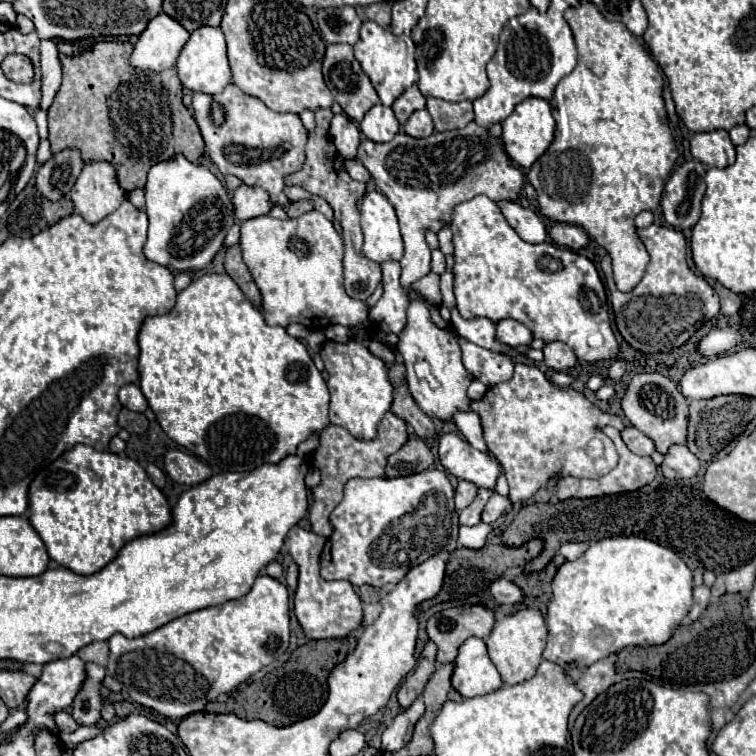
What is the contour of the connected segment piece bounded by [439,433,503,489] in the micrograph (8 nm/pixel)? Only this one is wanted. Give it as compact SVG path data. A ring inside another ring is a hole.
M455 433L441 437L439 461L451 475L485 489L495 489L495 483L503 471L495 457L473 449L467 439Z

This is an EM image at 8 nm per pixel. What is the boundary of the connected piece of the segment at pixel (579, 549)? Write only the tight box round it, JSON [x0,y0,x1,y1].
[559,543,589,561]

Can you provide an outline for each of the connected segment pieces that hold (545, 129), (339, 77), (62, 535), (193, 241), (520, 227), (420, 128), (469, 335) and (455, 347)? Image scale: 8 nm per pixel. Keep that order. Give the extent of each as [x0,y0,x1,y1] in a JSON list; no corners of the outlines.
[[501,97,555,169],[323,45,379,123],[29,445,171,575],[145,155,235,273],[499,201,547,243],[403,109,433,137],[451,313,511,353],[397,301,473,421]]

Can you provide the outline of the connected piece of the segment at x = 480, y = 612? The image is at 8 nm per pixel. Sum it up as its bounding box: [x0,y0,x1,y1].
[427,605,493,663]

